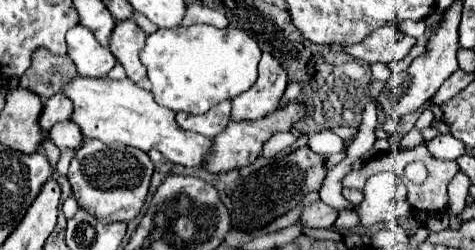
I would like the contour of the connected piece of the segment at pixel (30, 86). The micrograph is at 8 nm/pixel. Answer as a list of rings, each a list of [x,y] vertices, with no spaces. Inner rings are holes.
[[[38,50],[32,66],[20,76],[20,86],[38,94],[40,98],[50,98],[60,94],[64,82],[74,76],[78,76],[78,72],[68,56],[54,56],[48,50]]]

